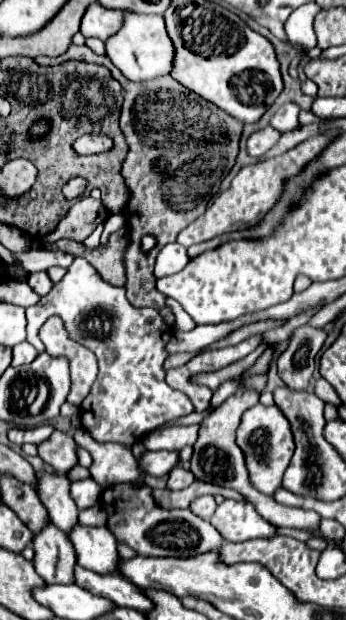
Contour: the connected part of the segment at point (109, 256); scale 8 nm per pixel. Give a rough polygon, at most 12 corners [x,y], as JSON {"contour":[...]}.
{"contour":[[128,225],[110,235],[106,247],[88,249],[60,239],[42,243],[84,257],[104,281],[126,283]]}

